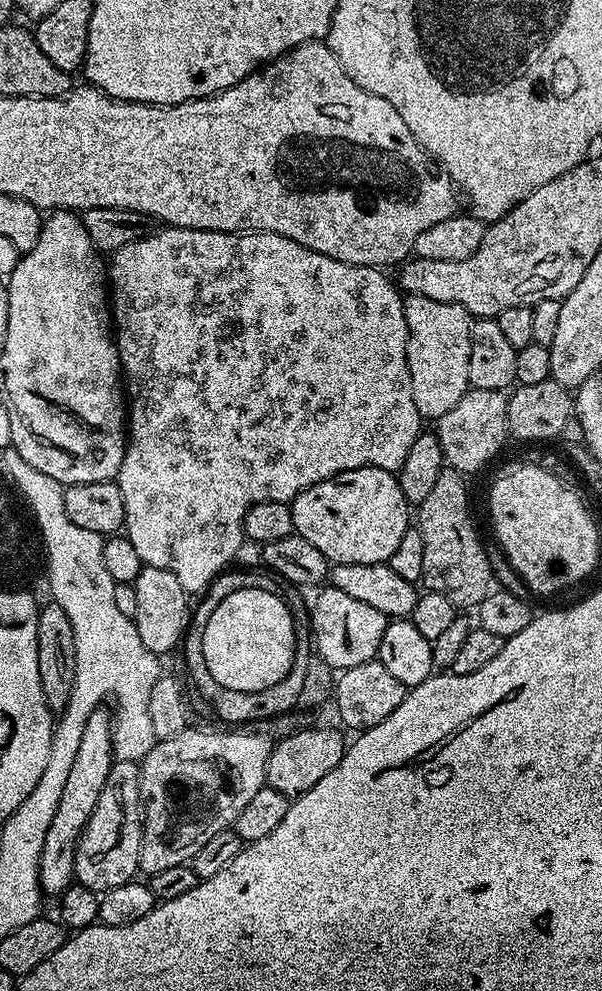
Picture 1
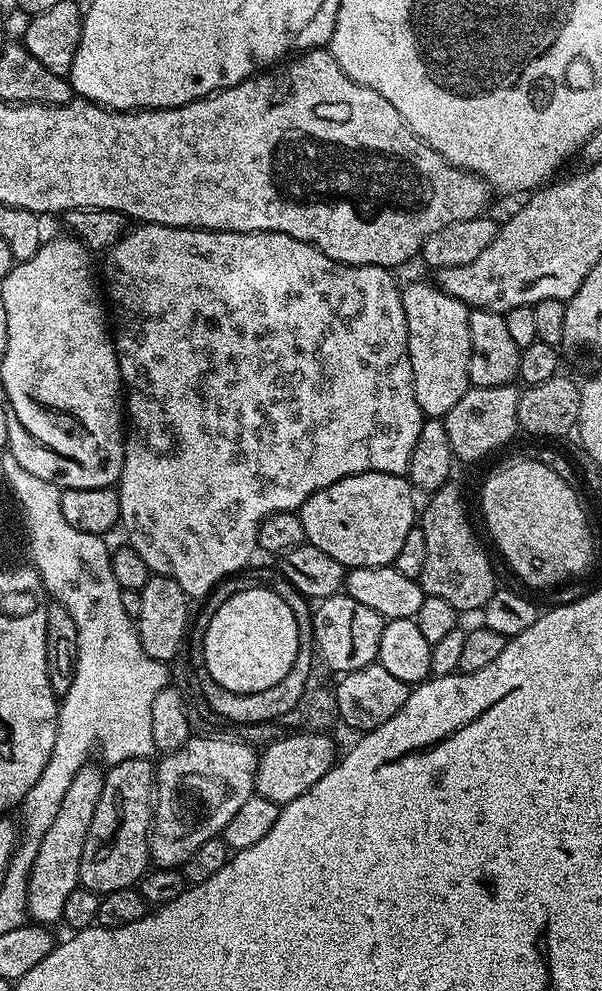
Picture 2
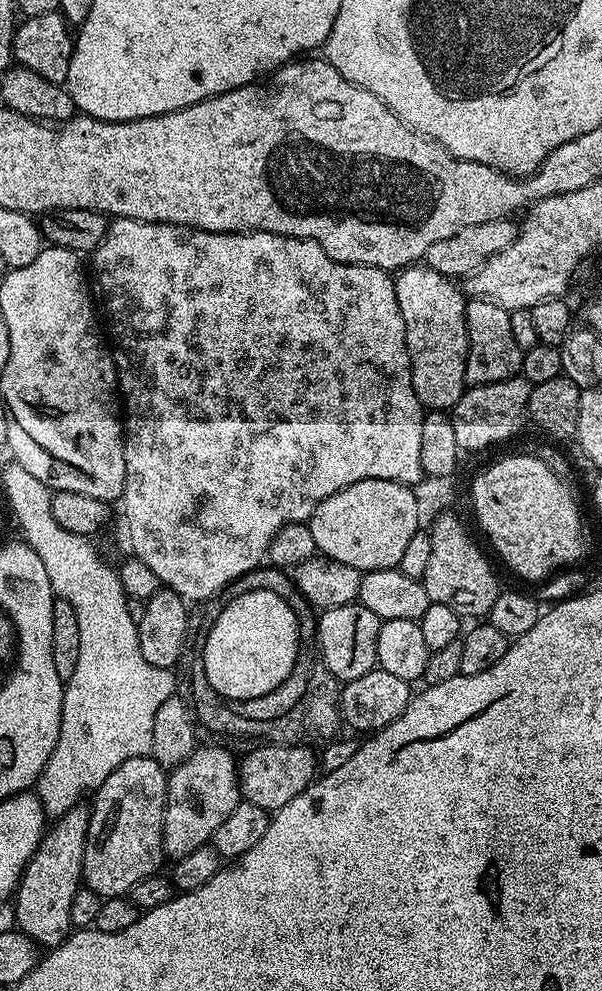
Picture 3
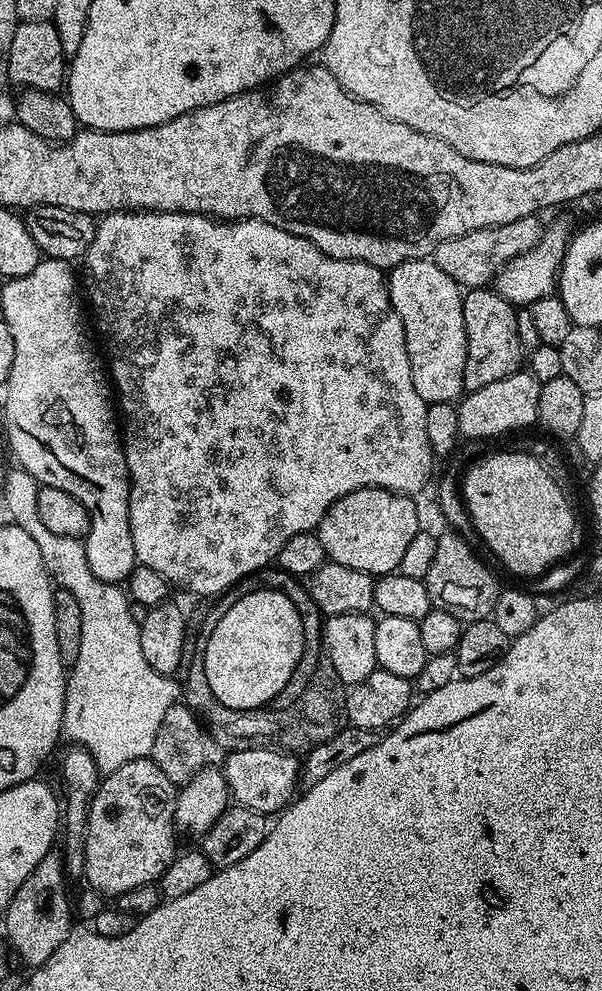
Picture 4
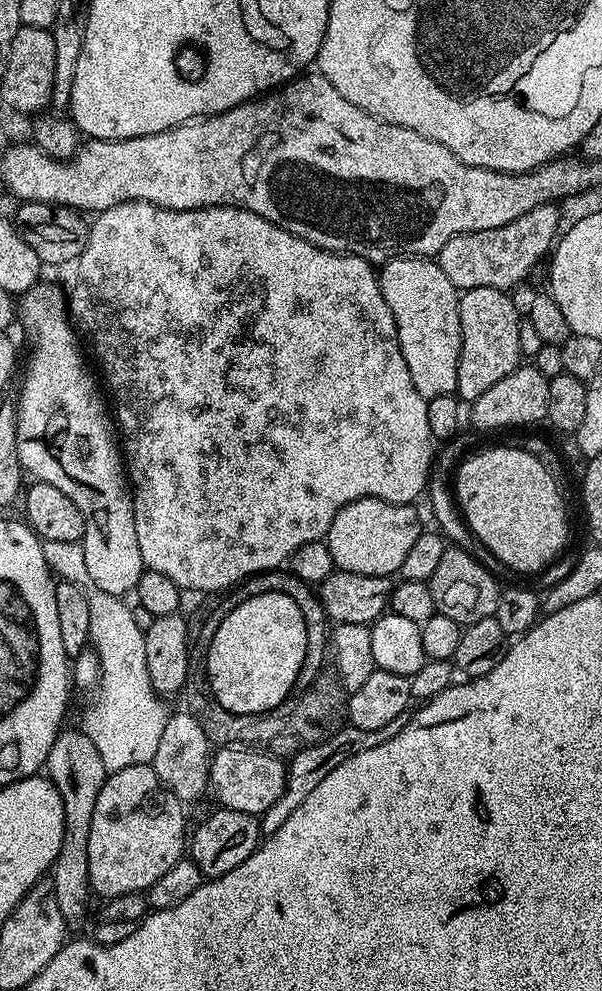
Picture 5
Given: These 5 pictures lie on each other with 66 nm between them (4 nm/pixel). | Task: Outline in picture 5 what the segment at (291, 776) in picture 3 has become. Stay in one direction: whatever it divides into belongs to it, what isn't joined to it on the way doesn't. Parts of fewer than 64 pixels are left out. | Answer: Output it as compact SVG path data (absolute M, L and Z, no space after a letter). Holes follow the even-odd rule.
M220 746L213 751L208 765L208 783L211 795L220 799L219 803L230 810L245 812L257 818L263 816L286 786L288 769L281 757L271 752L253 750L247 746Z

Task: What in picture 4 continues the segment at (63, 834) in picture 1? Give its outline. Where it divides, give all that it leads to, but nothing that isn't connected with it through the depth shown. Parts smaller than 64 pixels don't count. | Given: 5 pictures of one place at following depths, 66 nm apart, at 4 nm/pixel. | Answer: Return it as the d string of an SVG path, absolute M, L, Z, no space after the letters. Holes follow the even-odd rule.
M53 850L34 866L34 874L22 882L18 894L10 902L10 906L2 914L4 920L3 935L8 941L9 949L21 960L28 964L29 969L40 968L66 942L74 931L74 904L68 901L68 888L64 885L66 873L64 862L59 851Z

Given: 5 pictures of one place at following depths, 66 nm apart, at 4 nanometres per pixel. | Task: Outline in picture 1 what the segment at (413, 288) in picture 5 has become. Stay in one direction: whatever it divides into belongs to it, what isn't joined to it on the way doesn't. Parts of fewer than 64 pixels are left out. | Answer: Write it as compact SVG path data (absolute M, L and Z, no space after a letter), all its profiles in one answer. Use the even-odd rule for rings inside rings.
M408 296L404 302L404 313L408 327L406 358L414 406L418 406L421 418L435 422L469 390L470 330L474 317L462 306L434 302L434 298L425 296Z

